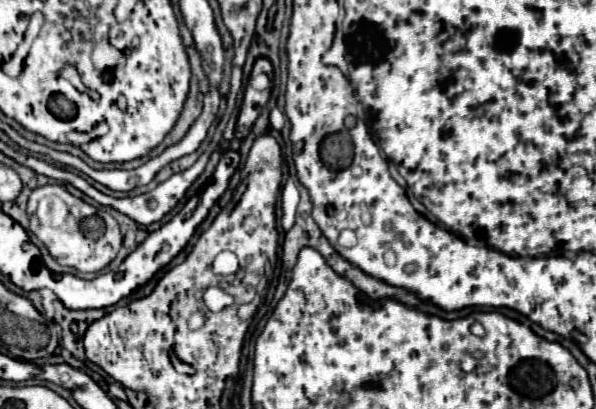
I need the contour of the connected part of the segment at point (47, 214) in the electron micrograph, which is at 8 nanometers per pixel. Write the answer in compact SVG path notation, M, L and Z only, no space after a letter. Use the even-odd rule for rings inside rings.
M44 185L34 189L28 199L28 217L30 231L46 245L52 257L60 257L62 265L76 267L84 273L102 270L115 259L123 243L114 217L108 213L100 217L96 207L70 195L62 185Z

